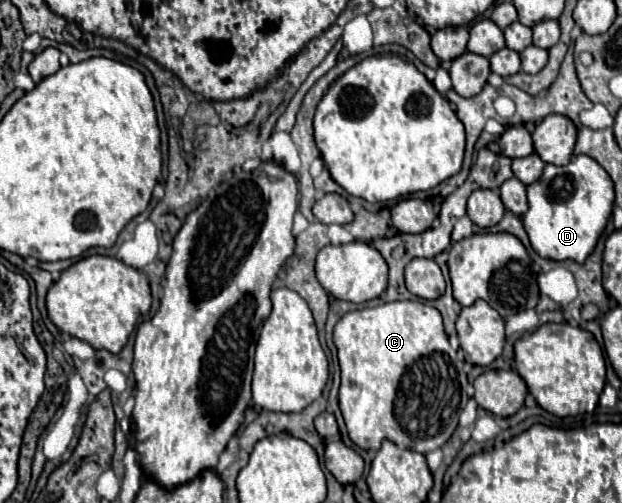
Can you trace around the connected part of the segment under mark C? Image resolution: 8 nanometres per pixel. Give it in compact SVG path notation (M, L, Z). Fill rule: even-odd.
M391 301L391 303L383 303L371 309L361 309L361 311L351 311L345 313L333 331L333 343L337 347L337 357L339 357L339 367L341 367L341 387L339 387L339 407L347 425L347 433L349 439L361 447L361 449L379 449L383 439L393 441L397 447L409 449L409 451L417 451L417 453L427 453L433 451L437 447L441 447L443 443L449 441L449 437L453 435L455 427L457 427L457 419L459 419L459 409L461 409L461 399L469 399L467 397L467 375L463 371L463 367L457 367L457 353L451 349L449 341L447 341L447 333L443 329L443 319L441 313L435 307L429 307L421 301Z

